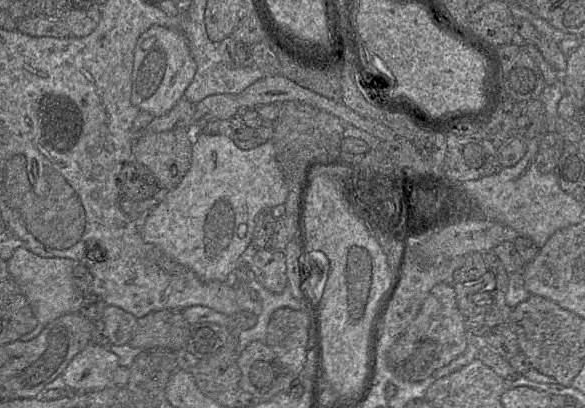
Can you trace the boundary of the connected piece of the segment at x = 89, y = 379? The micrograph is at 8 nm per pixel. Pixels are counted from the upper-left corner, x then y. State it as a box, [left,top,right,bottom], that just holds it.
[60,344,118,392]

